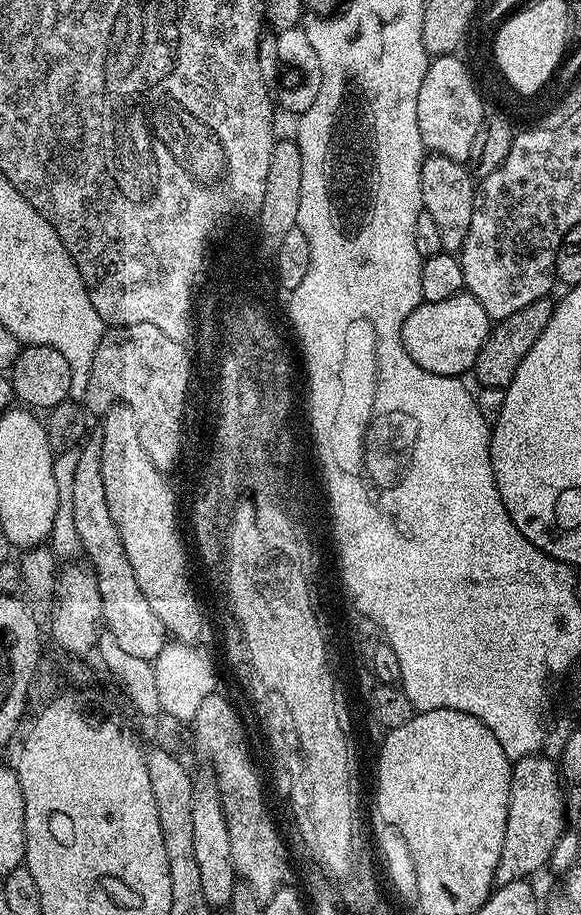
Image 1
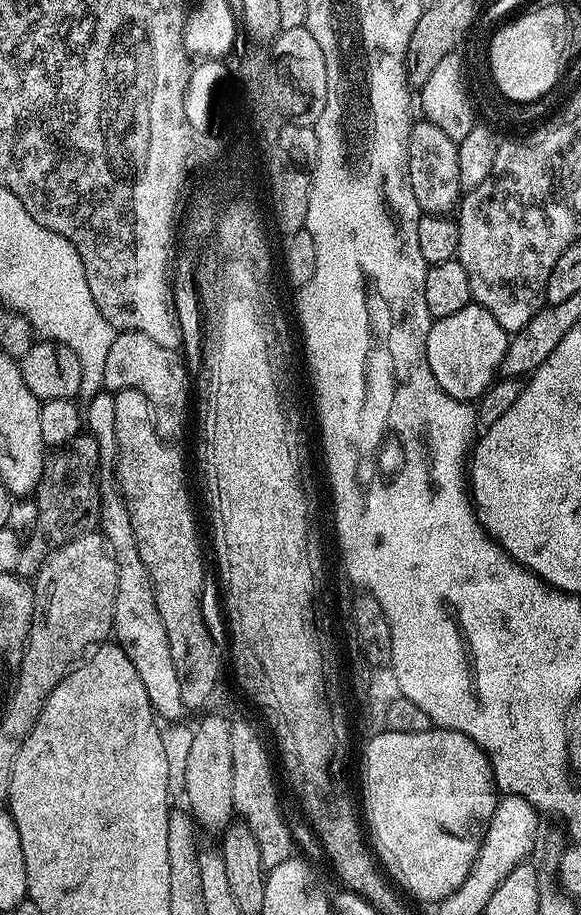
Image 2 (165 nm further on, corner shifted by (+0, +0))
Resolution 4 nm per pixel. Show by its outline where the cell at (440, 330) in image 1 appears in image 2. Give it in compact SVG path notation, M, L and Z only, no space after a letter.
M475 302L458 310L458 314L446 314L446 318L433 320L426 338L426 358L430 362L432 377L442 390L446 390L446 394L450 394L450 398L479 401L497 379L509 339L509 333L494 322L494 314Z

